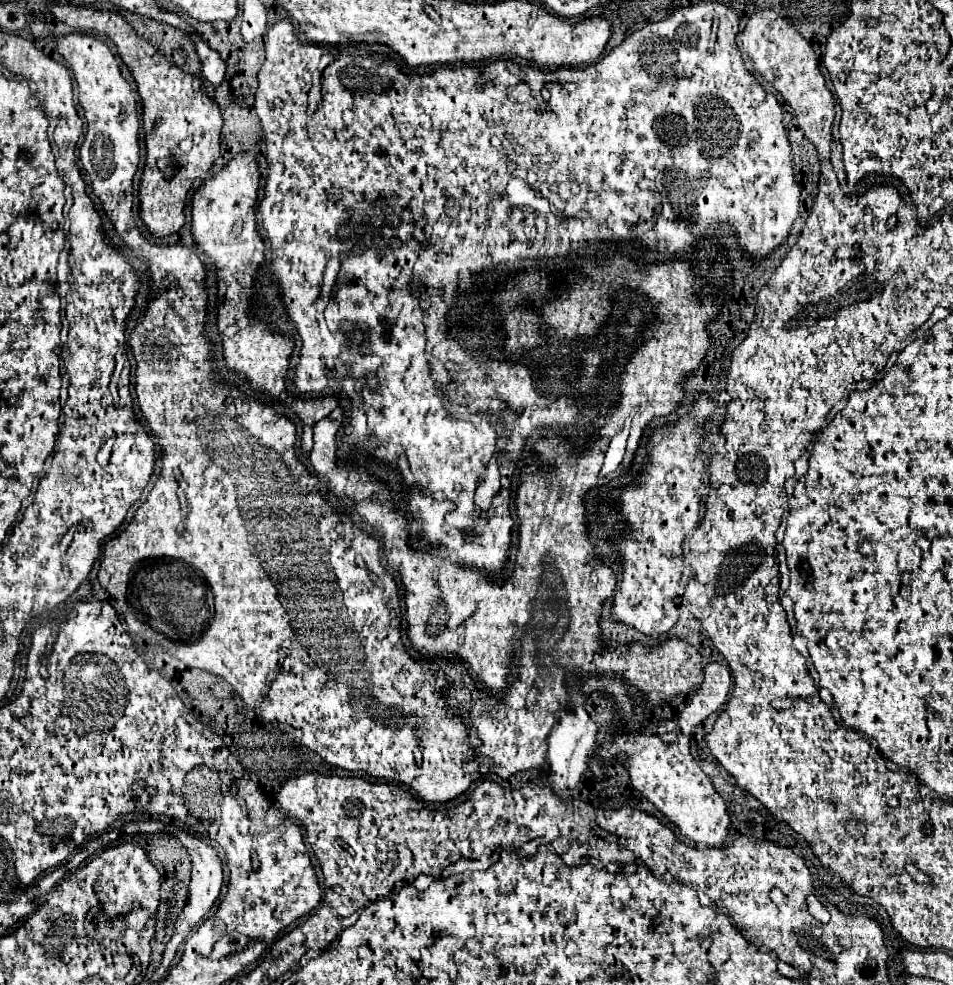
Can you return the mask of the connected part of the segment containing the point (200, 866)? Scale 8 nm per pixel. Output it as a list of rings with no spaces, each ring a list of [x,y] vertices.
[[[192,836],[192,840],[186,844],[186,848],[188,848],[188,852],[190,852],[190,856],[192,856],[192,880],[190,880],[190,896],[188,896],[188,902],[186,902],[186,906],[184,906],[184,910],[182,910],[182,914],[178,916],[178,928],[175,931],[175,934],[172,936],[168,944],[166,945],[163,957],[164,962],[161,963],[162,968],[169,969],[170,960],[174,958],[177,948],[180,946],[184,940],[189,937],[190,931],[192,931],[193,927],[196,926],[204,916],[208,916],[208,912],[212,910],[212,906],[214,906],[214,902],[216,902],[216,898],[218,898],[218,894],[220,894],[220,888],[222,888],[222,880],[224,880],[224,876],[222,876],[222,860],[220,860],[220,856],[218,856],[218,852],[210,846],[210,844],[206,844],[204,840],[198,840],[196,836]]]

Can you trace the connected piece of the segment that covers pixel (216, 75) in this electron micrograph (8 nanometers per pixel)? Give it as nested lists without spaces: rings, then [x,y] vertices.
[[[202,48],[198,52],[200,52],[200,58],[202,58],[202,74],[204,74],[204,78],[218,86],[224,80],[224,74],[226,74],[224,60],[212,48]]]

